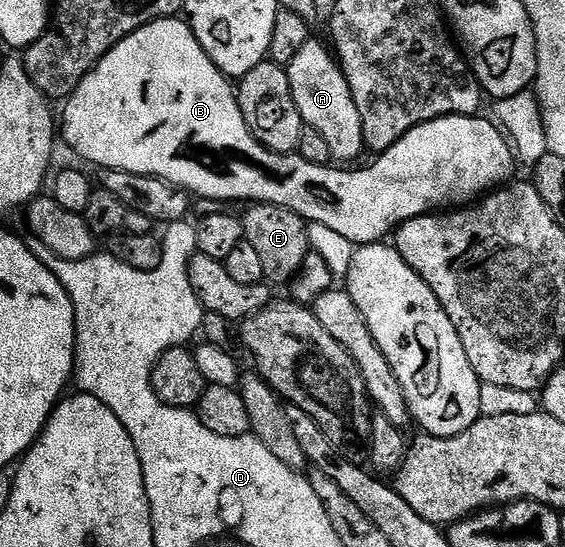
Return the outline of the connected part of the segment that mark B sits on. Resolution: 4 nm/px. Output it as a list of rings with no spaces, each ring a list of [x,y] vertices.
[[[173,17],[170,19],[159,19],[154,21],[150,25],[146,25],[142,29],[138,29],[134,33],[130,33],[130,37],[126,37],[122,41],[118,41],[118,45],[114,45],[114,49],[110,49],[110,53],[106,53],[106,57],[102,57],[102,61],[98,61],[98,65],[95,69],[85,77],[85,79],[80,82],[78,86],[74,89],[74,93],[69,95],[66,102],[63,104],[64,107],[64,119],[62,115],[62,139],[68,142],[68,147],[76,155],[81,155],[88,163],[93,163],[96,166],[96,169],[107,169],[110,171],[125,171],[126,173],[138,173],[139,175],[153,175],[159,179],[164,179],[168,183],[173,183],[175,187],[181,187],[186,192],[191,193],[193,196],[199,198],[210,198],[216,199],[218,202],[222,202],[225,205],[231,205],[231,203],[244,203],[243,205],[255,205],[258,203],[269,203],[270,205],[278,205],[282,209],[290,209],[294,213],[298,213],[302,218],[305,219],[308,223],[321,223],[326,225],[329,229],[334,229],[334,233],[339,233],[341,237],[346,237],[346,241],[350,241],[354,245],[363,245],[365,243],[378,243],[384,240],[387,240],[389,236],[395,232],[396,228],[401,227],[406,221],[410,221],[414,217],[419,215],[431,215],[433,213],[443,212],[445,209],[460,209],[465,205],[471,204],[473,201],[479,200],[481,197],[487,196],[489,192],[493,189],[499,188],[501,185],[507,184],[509,180],[513,178],[512,175],[512,163],[514,164],[514,152],[512,149],[511,143],[508,142],[503,131],[500,130],[499,126],[491,118],[480,119],[481,117],[473,117],[470,115],[447,115],[441,119],[435,119],[429,123],[419,123],[414,129],[410,129],[402,136],[401,139],[396,142],[393,147],[386,149],[385,151],[379,152],[375,156],[376,159],[373,161],[369,167],[364,167],[361,171],[348,171],[352,169],[345,169],[340,165],[329,165],[323,167],[322,165],[314,165],[310,161],[306,161],[298,153],[293,153],[290,155],[280,155],[276,151],[271,151],[269,147],[263,147],[254,136],[250,133],[250,129],[246,125],[246,121],[242,117],[242,109],[240,108],[240,100],[238,98],[237,92],[234,90],[233,84],[230,82],[227,75],[224,75],[219,71],[218,68],[214,65],[214,61],[210,61],[210,57],[206,53],[206,49],[202,49],[202,45],[198,41],[198,37],[194,37],[191,27],[188,26],[187,22],[183,18]]]

